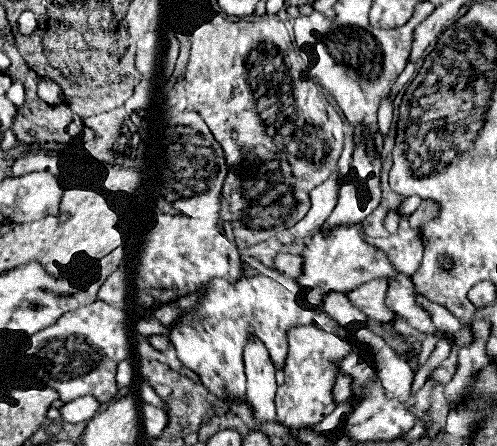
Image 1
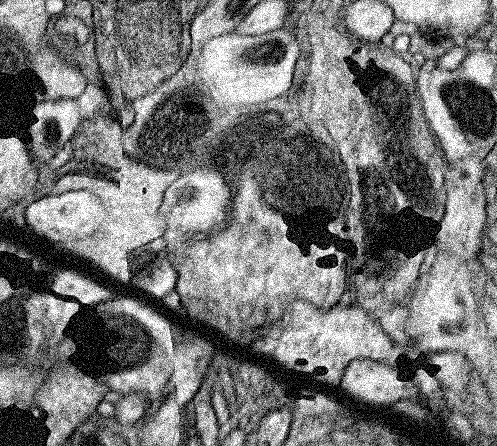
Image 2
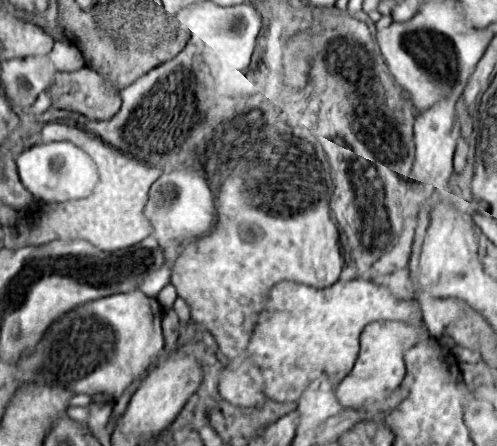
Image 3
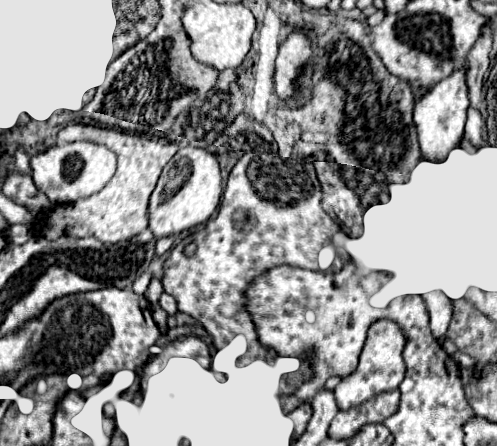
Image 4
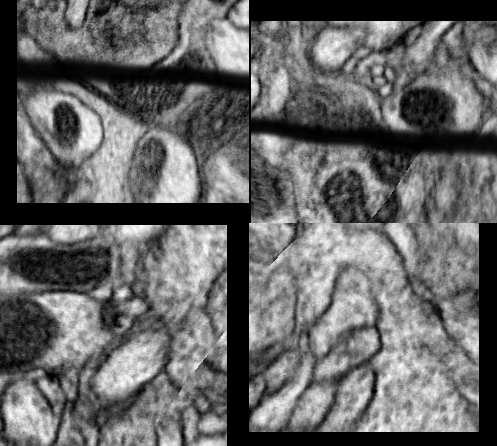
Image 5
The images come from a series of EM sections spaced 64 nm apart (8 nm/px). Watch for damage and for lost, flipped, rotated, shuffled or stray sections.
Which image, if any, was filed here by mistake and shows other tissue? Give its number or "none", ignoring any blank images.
none

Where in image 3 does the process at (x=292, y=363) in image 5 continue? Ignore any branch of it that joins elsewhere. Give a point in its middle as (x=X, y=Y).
(x=278, y=438)

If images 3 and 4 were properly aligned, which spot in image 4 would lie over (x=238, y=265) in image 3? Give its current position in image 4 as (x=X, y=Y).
(x=226, y=254)

